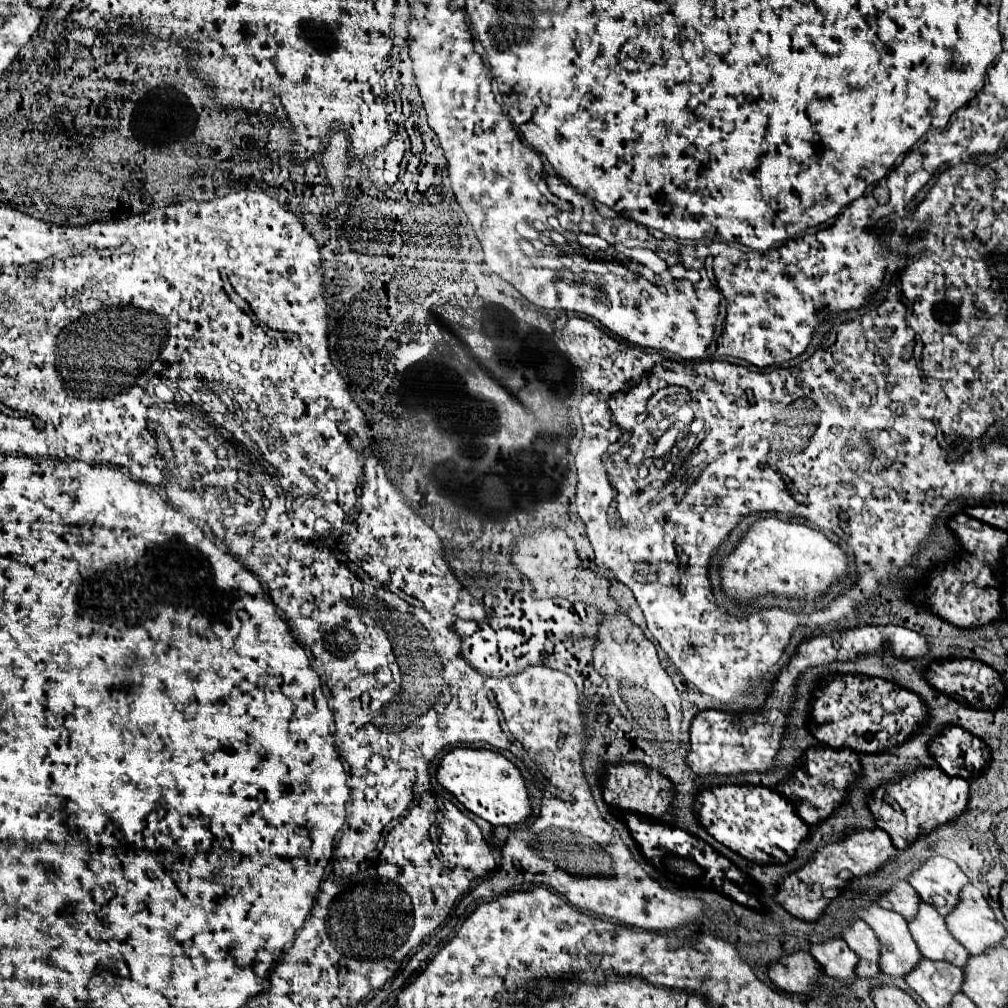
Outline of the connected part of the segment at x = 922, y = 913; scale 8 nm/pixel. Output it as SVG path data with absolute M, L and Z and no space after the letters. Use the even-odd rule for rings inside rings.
M921 901L917 917L909 919L907 925L923 957L933 961L949 961L957 967L965 967L965 961L969 957L967 949L959 941L953 941L953 937L949 937L945 921L933 909L933 905Z

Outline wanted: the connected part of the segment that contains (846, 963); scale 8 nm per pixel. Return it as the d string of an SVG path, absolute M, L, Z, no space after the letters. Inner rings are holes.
M839 937L811 945L811 955L821 965L821 969L829 973L829 977L857 977L855 965L859 957Z

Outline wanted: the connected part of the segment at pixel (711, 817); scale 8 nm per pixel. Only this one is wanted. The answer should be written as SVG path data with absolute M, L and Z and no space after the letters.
M719 785L719 787L711 787L705 789L701 793L697 793L697 805L693 805L693 811L697 815L697 821L705 827L705 831L715 837L721 845L727 845L731 851L739 853L741 857L749 859L749 861L757 861L757 863L787 863L789 857L795 855L799 843L805 839L807 833L807 825L805 821L801 821L801 817L795 815L795 809L791 805L785 803L785 799L781 795L777 795L777 791L761 787L761 785Z

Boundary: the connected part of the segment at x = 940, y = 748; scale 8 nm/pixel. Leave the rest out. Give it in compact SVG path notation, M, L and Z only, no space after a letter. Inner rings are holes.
M947 725L933 737L927 749L947 775L959 775L963 779L979 773L989 761L989 749L985 749L985 743L957 725Z

